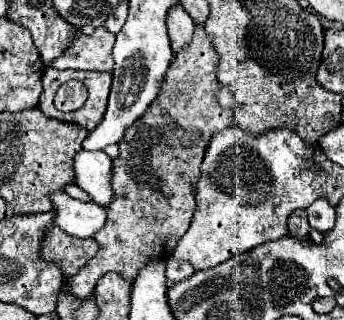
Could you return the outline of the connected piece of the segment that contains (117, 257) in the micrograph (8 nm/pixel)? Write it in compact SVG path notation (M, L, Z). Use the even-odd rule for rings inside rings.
M205 24L195 26L191 42L175 54L167 70L159 98L139 122L127 128L119 144L111 180L115 200L107 208L105 226L93 236L99 244L97 254L67 280L67 292L71 296L87 300L105 272L119 272L133 282L139 268L151 258L167 260L177 240L189 230L195 210L195 186L211 136L233 124L233 110L217 102L217 64L219 56L211 46Z

